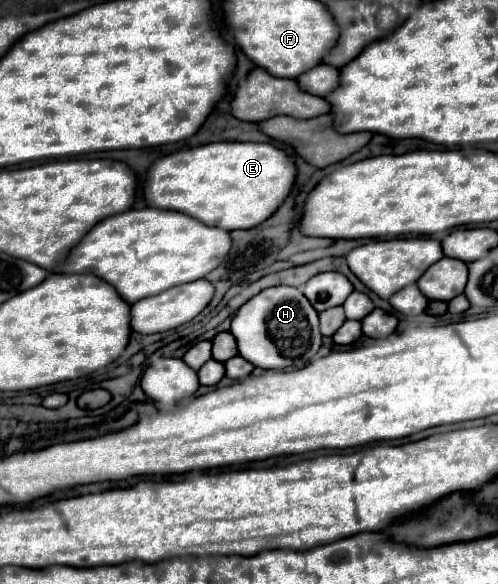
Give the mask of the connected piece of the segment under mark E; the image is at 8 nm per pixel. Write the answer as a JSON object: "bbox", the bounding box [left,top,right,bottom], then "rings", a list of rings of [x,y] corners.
{"bbox":[143,142,295,230],"rings":[[[215,142],[155,160],[147,170],[143,196],[149,208],[175,210],[207,226],[239,230],[267,220],[291,192],[295,174],[293,160],[271,144]]]}

